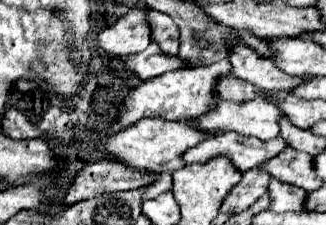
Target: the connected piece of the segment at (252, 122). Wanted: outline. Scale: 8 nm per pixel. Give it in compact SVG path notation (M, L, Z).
M254 99L242 105L232 101L218 101L216 107L212 107L206 115L200 115L190 123L194 123L194 127L202 131L208 131L210 135L236 131L240 135L250 135L268 141L278 137L280 117L282 111L266 99Z

